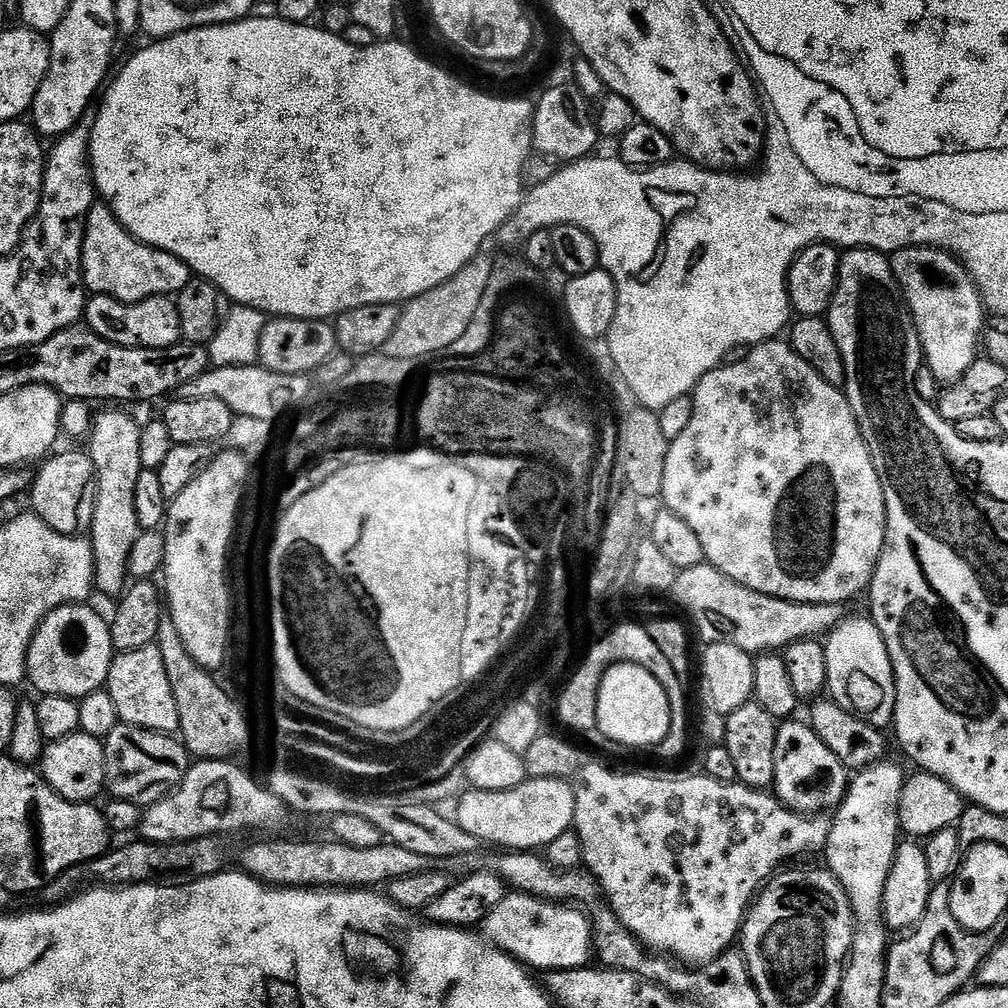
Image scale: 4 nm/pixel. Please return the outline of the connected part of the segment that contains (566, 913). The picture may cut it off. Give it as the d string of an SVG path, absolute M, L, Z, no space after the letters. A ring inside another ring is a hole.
M509 891L488 915L487 935L496 947L516 957L529 969L582 968L594 956L594 924L587 911L564 902L539 900L524 892Z

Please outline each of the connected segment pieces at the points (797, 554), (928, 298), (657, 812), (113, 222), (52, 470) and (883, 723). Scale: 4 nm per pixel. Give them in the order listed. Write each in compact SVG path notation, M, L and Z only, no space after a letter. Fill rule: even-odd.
M777 338L755 345L747 353L749 356L745 360L740 360L737 364L725 363L708 372L696 383L691 393L694 418L690 418L690 426L686 426L686 430L682 430L682 434L678 434L678 438L668 445L666 474L662 478L660 496L664 500L663 507L678 514L678 518L682 518L682 522L688 523L690 530L698 534L705 561L734 582L795 604L843 605L844 600L854 599L863 588L865 591L872 583L876 564L884 553L884 539L888 529L886 498L882 482L878 478L878 470L874 466L864 436L860 433L847 395L841 389L830 386L830 382L826 382L826 378L822 378L822 374L818 374L818 370L814 370L810 362L806 362L794 351L791 343L784 341L783 344L782 341L783 339Z
M917 246L903 248L890 256L892 275L900 284L900 291L912 312L912 320L920 335L923 359L934 378L944 386L951 386L961 380L978 359L979 352L976 351L979 348L981 351L982 348L984 316L986 317L980 289L972 281L969 272L964 278L960 278L960 284L956 284L954 290L942 290L940 278L946 274L952 255L943 248Z
M585 763L583 767L577 771L574 777L574 791L576 793L576 818L574 821L574 831L580 836L581 846L583 848L583 863L586 865L587 871L591 872L595 876L596 880L599 881L602 887L604 887L604 895L607 896L609 904L612 906L612 911L615 912L616 917L619 918L625 926L630 929L630 931L638 937L642 943L661 953L661 954L671 954L676 957L679 961L689 965L689 966L700 966L696 964L704 964L704 966L711 965L713 960L718 959L723 956L725 952L729 951L733 947L732 944L737 943L738 937L742 932L742 925L750 911L750 905L757 899L758 893L773 879L772 871L775 870L779 864L784 863L786 860L792 859L794 856L800 856L803 852L808 852L811 848L816 848L825 843L826 836L823 831L819 832L816 829L815 819L809 818L805 813L794 812L791 808L780 800L779 796L773 794L768 790L761 790L758 788L748 788L742 783L727 784L726 782L718 782L714 778L705 776L703 774L697 774L697 776L647 776L644 772L611 772L608 768L603 768L600 764L588 764Z
M103 202L93 203L92 209L88 211L84 227L84 241L80 251L80 267L84 273L84 287L89 293L109 296L127 304L137 304L155 296L175 297L176 293L182 291L194 279L192 269L177 256L143 244L141 240L130 235L122 226L120 219L112 213L111 207Z
M87 451L84 452L64 452L61 456L53 455L45 459L39 465L40 473L36 480L31 481L30 493L32 492L31 511L46 522L58 534L63 536L77 535L81 530L80 519L85 519L84 503L89 503L90 493L94 488L94 477L96 468L92 465L92 457Z
M849 615L827 633L824 653L828 663L827 691L838 706L862 722L884 730L896 714L896 675L886 642L870 618Z

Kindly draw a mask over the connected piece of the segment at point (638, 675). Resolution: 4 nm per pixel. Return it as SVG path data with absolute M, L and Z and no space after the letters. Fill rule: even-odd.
M613 664L600 683L596 699L596 728L616 744L655 749L671 728L671 706L666 690L649 670L640 665Z

